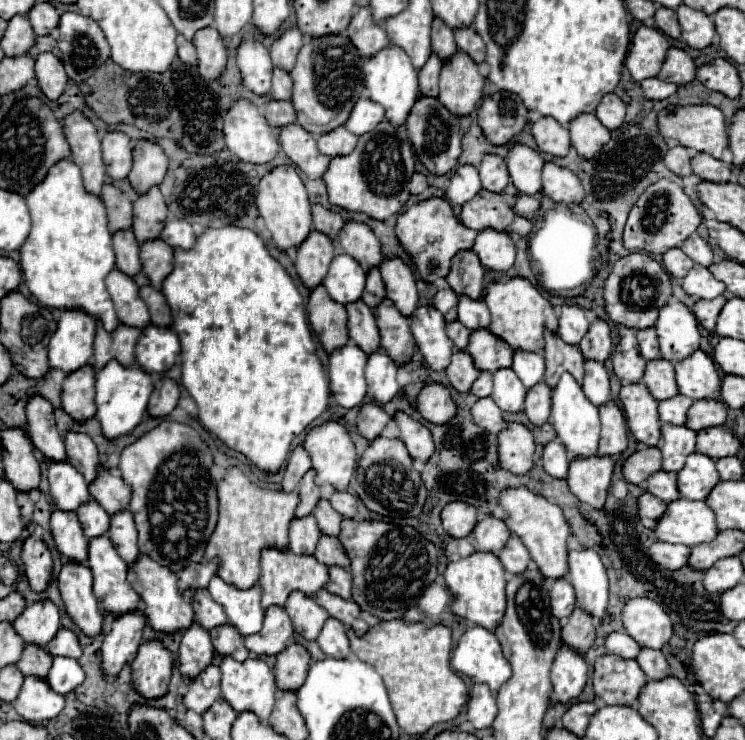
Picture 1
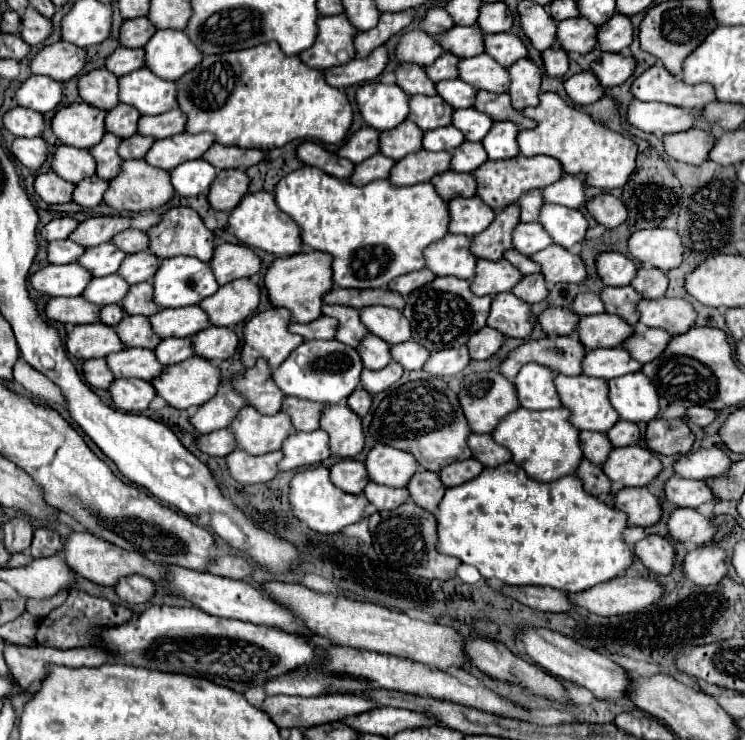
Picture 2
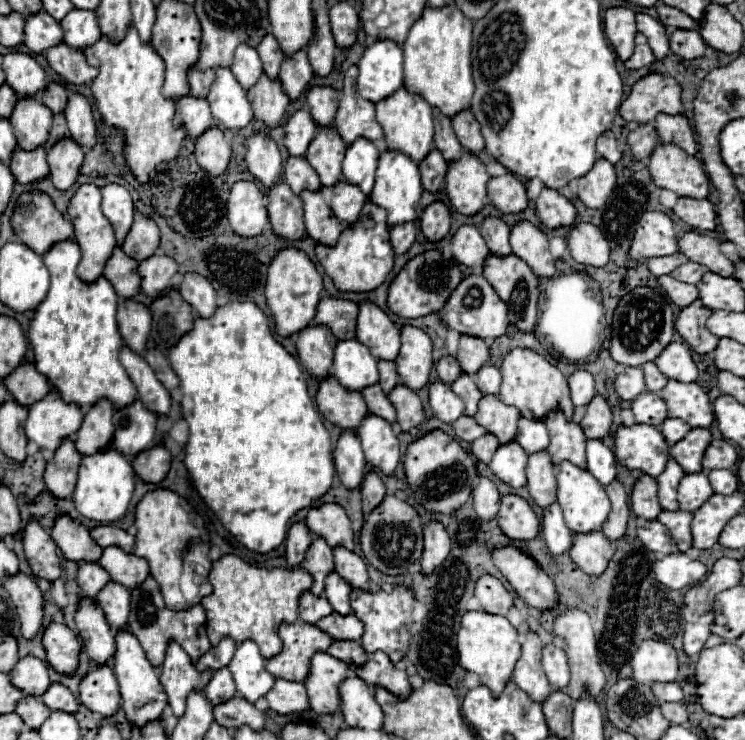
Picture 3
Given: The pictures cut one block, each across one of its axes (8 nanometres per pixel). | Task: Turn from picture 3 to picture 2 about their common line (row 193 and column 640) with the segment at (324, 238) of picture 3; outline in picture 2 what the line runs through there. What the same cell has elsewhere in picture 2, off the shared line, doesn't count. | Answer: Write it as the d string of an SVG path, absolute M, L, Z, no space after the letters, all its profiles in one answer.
M684 298L640 300L640 322L650 328L664 328L670 334L684 334L696 324L696 310Z

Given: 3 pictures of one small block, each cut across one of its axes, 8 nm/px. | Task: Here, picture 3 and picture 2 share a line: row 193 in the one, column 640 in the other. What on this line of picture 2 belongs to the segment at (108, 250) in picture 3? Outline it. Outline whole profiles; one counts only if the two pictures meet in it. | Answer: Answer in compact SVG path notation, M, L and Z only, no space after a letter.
M662 64L652 66L632 84L632 94L642 102L664 102L690 110L702 110L716 100L710 84L686 84L682 78L670 74Z

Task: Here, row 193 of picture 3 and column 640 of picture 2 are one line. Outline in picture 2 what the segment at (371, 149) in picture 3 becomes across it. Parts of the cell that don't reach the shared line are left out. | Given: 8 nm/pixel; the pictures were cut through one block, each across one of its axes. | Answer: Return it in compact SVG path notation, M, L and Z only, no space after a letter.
M622 346L590 350L586 352L582 366L586 376L596 376L604 380L612 380L642 370L642 364L638 360L632 360L632 356L628 356L628 350Z

